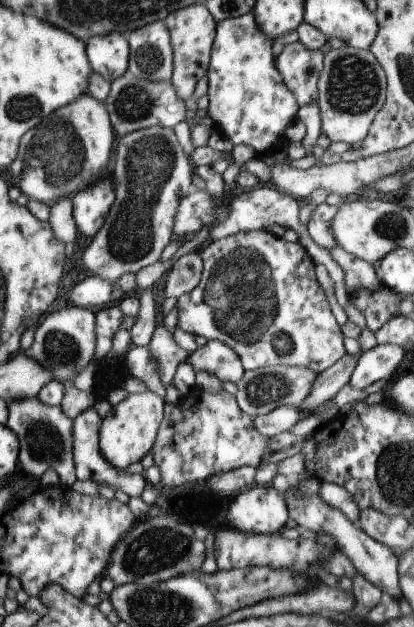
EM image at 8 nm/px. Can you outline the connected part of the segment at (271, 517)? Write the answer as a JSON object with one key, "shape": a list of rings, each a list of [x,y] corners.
{"shape":[[[253,485],[235,498],[228,509],[227,517],[231,527],[242,533],[274,535],[283,531],[289,513],[283,493],[273,486]]]}

